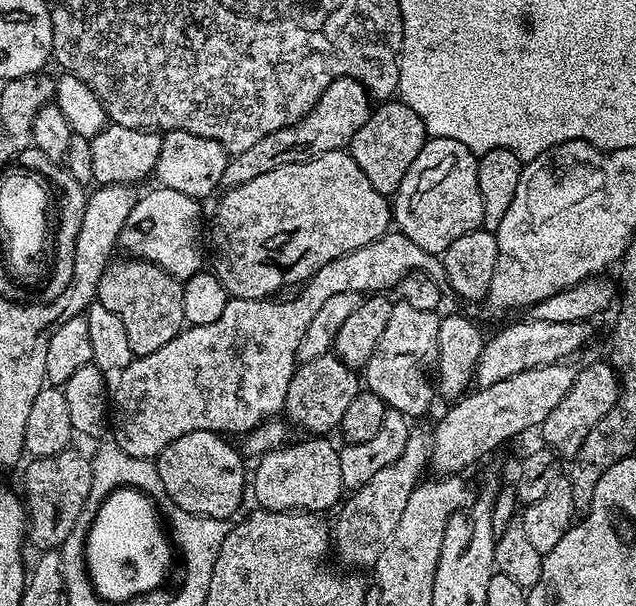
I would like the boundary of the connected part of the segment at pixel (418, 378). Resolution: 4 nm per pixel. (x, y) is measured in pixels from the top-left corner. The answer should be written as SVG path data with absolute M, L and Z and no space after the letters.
M396 301L392 305L391 311L389 312L389 320L385 323L385 332L381 332L381 340L377 340L377 348L373 348L373 356L369 356L365 367L365 373L367 373L367 378L365 374L365 386L366 389L372 390L377 396L381 396L383 403L392 410L406 414L408 419L415 420L418 414L423 414L431 406L431 401L436 401L437 390L434 385L431 386L427 383L427 378L423 375L423 361L428 357L429 359L435 353L435 345L437 344L437 328L439 327L440 315L434 310L422 310L421 308L412 308L410 304L405 304L404 302Z

